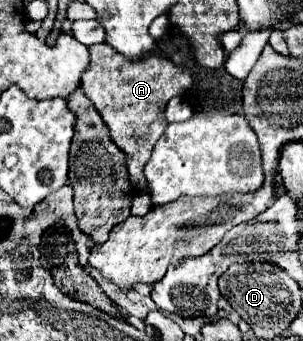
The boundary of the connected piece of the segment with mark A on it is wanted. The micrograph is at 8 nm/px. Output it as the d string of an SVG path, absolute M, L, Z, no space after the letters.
M108 43L92 45L90 55L92 59L90 67L84 71L82 89L86 97L98 107L98 113L110 129L112 141L126 153L130 181L138 187L144 187L144 165L150 159L152 147L168 125L164 119L166 103L172 97L182 95L192 85L192 71L174 65L168 57L162 55L148 55L132 61L120 55Z

